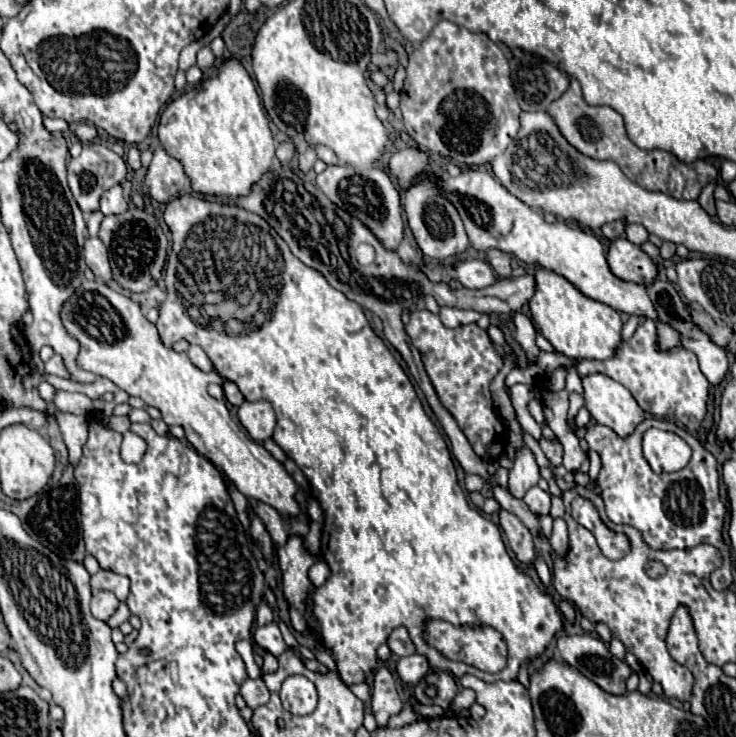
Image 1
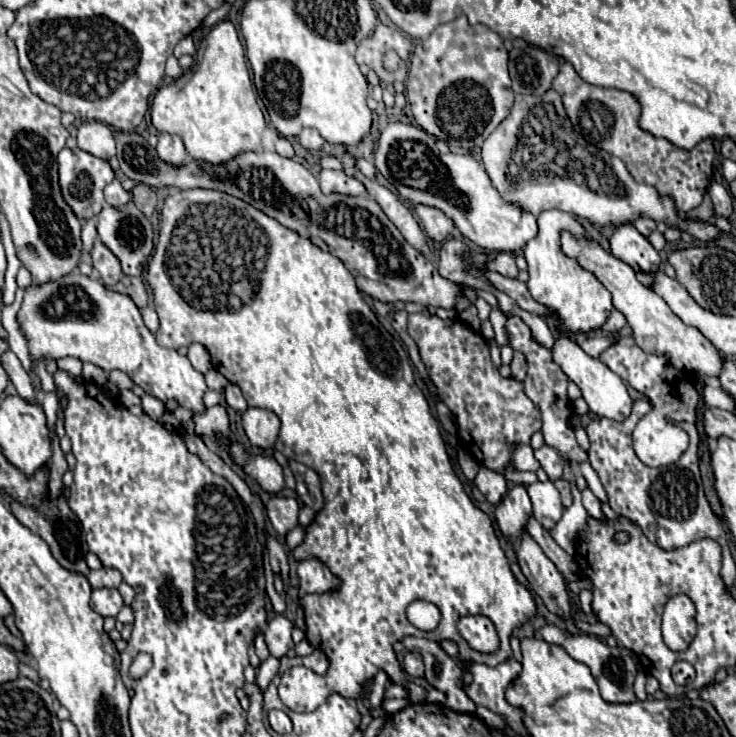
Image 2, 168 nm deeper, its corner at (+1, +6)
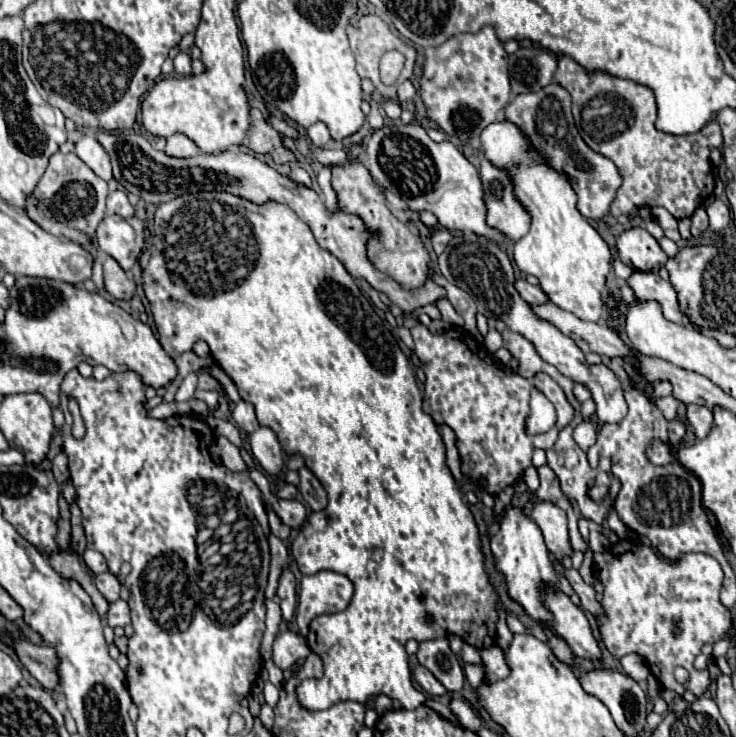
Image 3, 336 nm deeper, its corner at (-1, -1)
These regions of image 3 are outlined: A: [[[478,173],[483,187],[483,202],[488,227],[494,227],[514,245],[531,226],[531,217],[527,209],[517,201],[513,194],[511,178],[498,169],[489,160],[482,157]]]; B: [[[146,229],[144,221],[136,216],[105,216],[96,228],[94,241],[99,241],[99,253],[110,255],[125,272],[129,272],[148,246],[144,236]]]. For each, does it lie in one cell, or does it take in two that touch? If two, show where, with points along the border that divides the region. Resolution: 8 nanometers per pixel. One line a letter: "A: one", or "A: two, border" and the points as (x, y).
A: one
B: one

